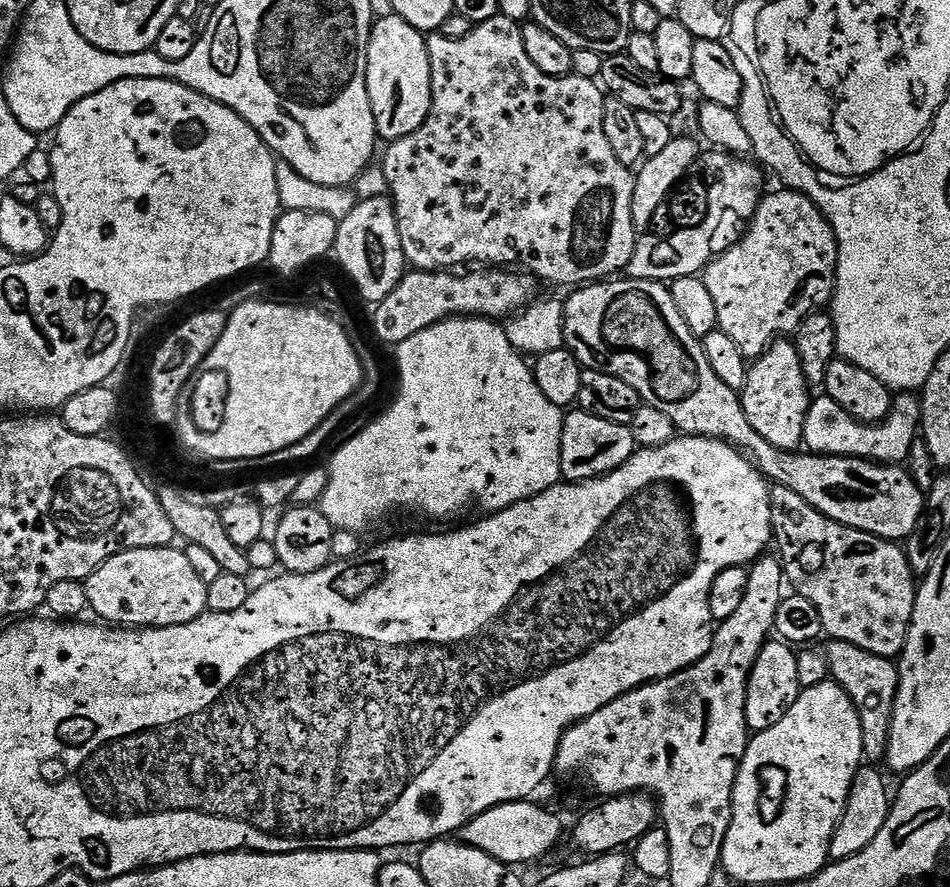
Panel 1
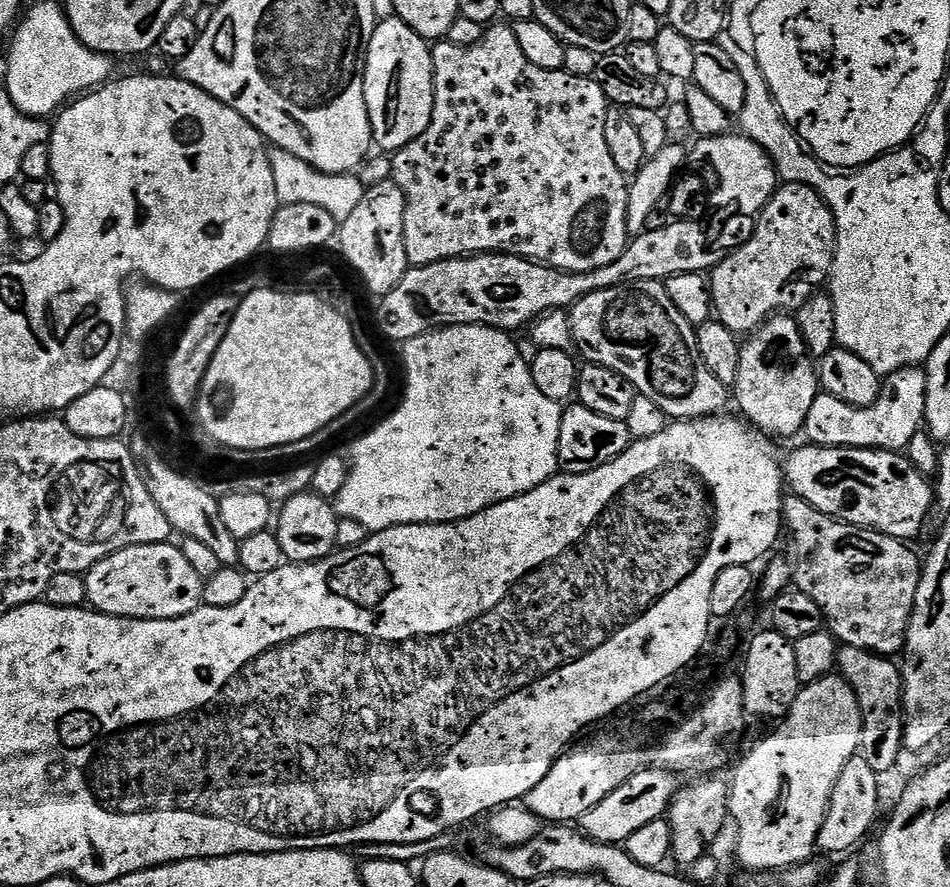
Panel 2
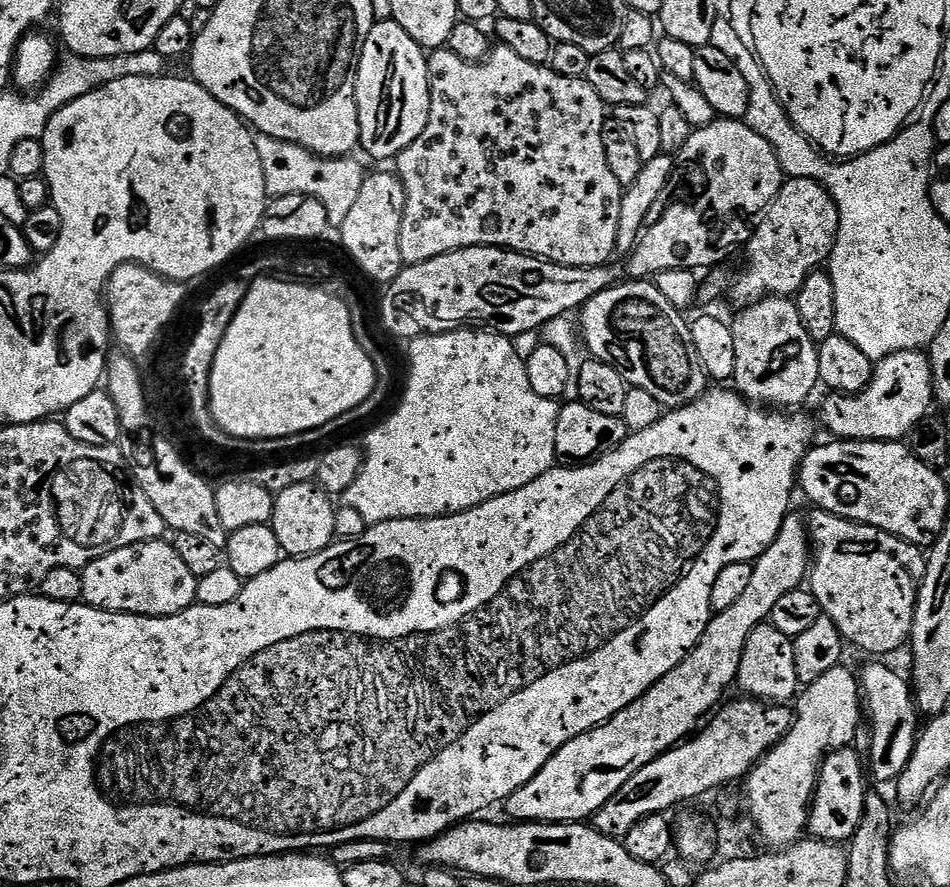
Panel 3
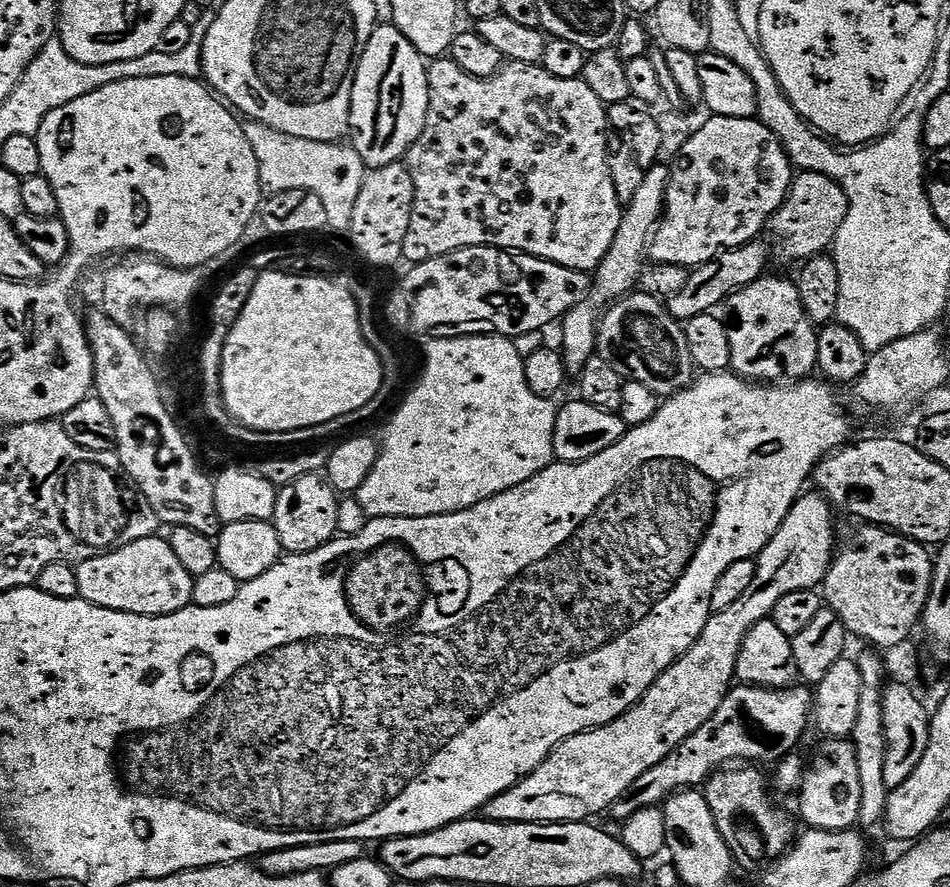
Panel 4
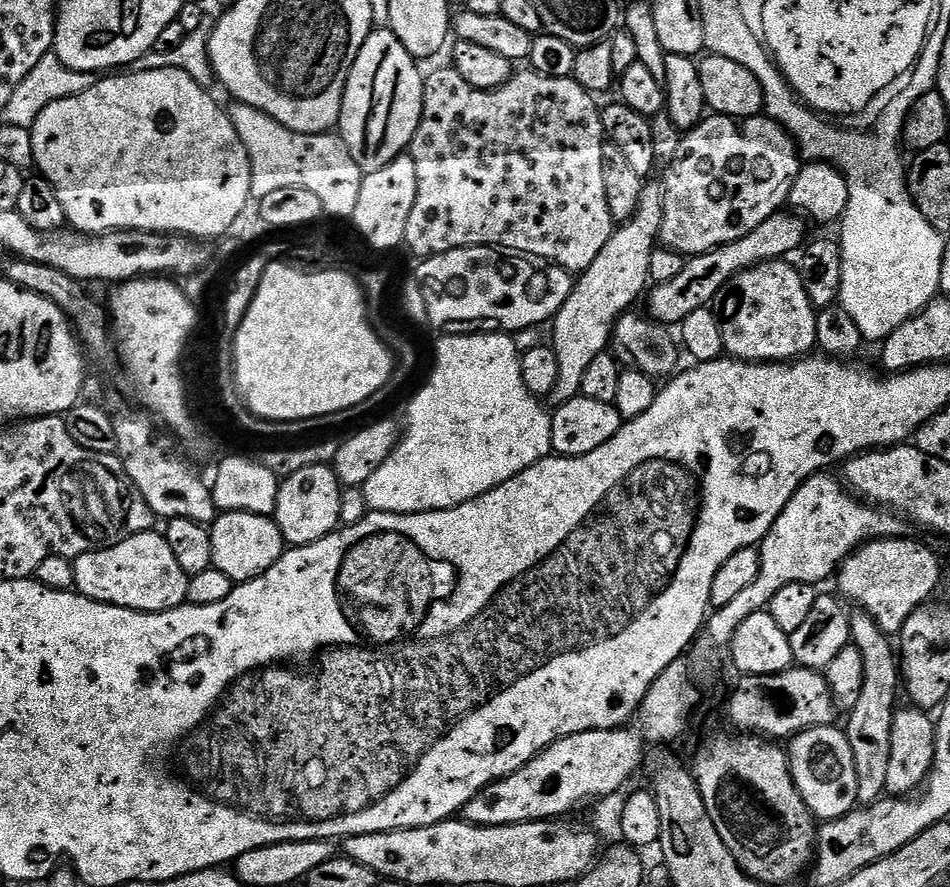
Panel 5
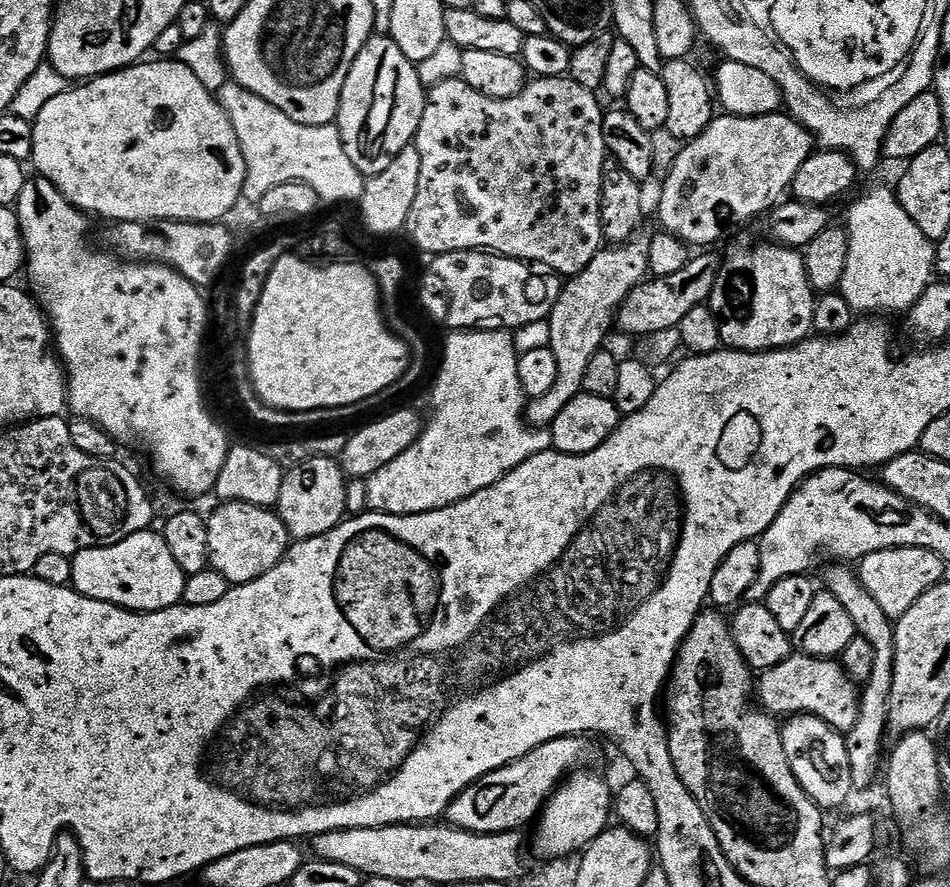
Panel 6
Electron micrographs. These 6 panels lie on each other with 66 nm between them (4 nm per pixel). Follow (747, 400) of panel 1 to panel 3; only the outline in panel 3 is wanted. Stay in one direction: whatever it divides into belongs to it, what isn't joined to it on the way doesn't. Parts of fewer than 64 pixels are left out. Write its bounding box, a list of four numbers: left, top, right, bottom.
[731,296,820,410]

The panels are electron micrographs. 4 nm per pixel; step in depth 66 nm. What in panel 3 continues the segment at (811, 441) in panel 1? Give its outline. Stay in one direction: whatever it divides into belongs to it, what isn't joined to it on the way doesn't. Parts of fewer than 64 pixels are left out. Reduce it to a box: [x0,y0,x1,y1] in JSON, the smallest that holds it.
[819,351,934,441]

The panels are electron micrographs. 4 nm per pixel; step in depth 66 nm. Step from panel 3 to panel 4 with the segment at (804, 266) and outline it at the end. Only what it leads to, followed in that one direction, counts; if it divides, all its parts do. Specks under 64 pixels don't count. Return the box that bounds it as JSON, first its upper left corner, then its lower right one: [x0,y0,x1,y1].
[770,171,848,262]

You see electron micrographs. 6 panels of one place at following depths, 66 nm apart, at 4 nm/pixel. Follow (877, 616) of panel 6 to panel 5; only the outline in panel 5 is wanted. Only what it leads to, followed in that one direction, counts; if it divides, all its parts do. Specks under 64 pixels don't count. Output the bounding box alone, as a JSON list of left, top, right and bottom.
[846,610,902,805]

